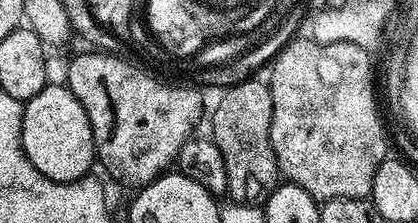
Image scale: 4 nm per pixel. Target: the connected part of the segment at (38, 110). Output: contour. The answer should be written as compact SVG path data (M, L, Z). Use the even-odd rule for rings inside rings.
M48 84L40 93L32 96L30 101L25 103L22 111L22 147L28 160L32 160L32 164L36 164L40 173L57 182L76 182L91 173L90 165L95 165L96 162L92 124L80 104L80 100L76 100L76 96L71 92L69 86Z

